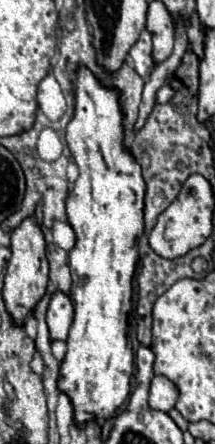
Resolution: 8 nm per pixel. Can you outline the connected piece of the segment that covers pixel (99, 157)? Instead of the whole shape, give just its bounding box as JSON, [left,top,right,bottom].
[58,68,146,426]

